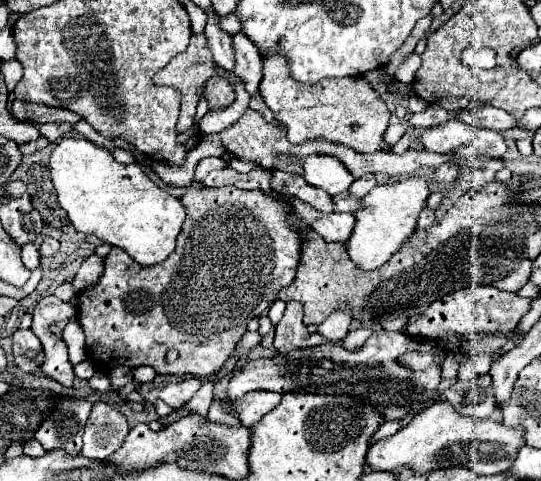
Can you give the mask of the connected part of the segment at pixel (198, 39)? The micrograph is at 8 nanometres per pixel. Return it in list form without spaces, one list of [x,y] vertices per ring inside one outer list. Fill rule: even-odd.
[[[193,34],[191,42],[189,42],[189,48],[185,52],[177,54],[163,70],[159,70],[153,76],[155,84],[173,86],[177,92],[181,92],[181,114],[179,114],[179,122],[177,122],[177,130],[179,132],[185,132],[193,124],[193,116],[195,116],[197,102],[201,98],[201,90],[203,90],[205,82],[209,78],[213,78],[213,76],[217,76],[217,70],[215,70],[215,62],[213,62],[211,50],[207,50],[207,36],[205,34]]]

